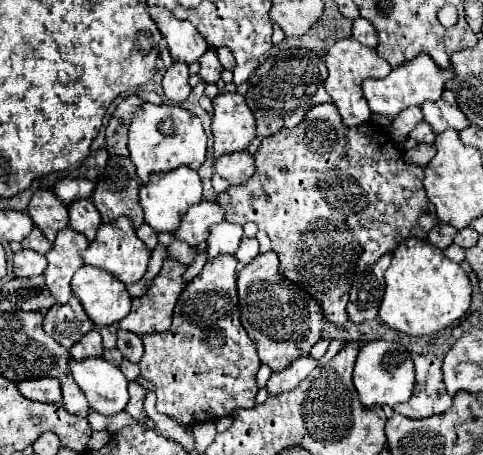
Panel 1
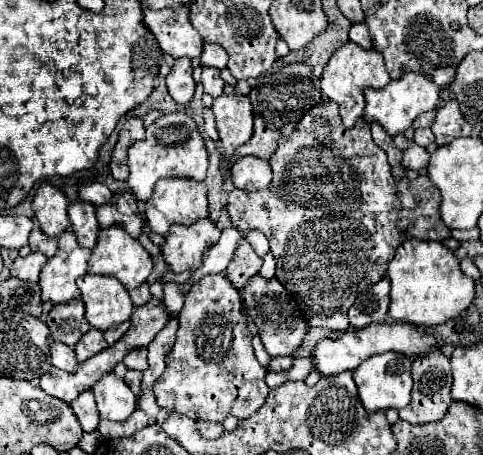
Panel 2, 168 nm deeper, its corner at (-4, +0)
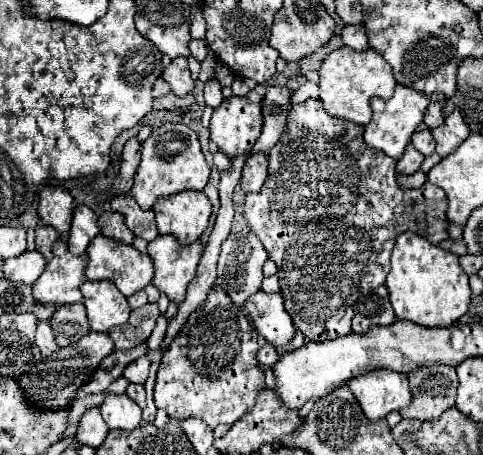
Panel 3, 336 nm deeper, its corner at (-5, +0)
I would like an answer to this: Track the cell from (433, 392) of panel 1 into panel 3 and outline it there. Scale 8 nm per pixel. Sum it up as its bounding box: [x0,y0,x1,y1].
[399,365,457,421]

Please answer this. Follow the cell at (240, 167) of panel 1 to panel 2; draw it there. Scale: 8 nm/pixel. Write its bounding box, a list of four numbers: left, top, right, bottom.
[232,157,272,191]

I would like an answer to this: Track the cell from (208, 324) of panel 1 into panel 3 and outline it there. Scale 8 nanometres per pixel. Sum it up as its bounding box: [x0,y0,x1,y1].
[155,287,265,429]

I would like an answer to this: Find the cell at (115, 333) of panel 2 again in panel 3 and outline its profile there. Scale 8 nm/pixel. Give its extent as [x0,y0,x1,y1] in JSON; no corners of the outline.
[109,303,159,349]

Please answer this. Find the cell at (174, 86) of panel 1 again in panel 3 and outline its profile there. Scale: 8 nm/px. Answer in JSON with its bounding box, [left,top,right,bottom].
[163,57,195,97]

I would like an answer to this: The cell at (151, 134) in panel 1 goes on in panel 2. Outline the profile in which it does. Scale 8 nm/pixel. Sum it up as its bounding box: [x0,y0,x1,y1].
[128,111,208,203]

